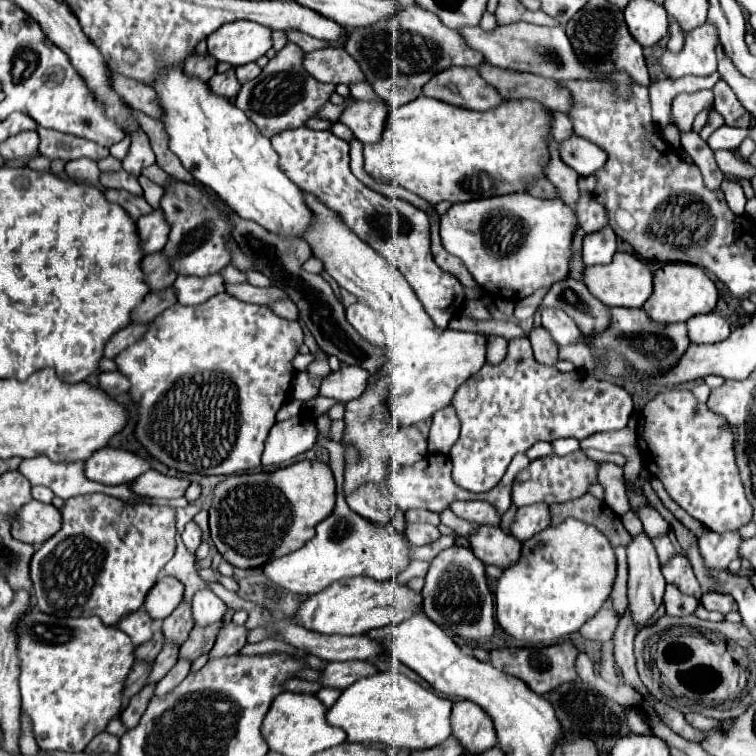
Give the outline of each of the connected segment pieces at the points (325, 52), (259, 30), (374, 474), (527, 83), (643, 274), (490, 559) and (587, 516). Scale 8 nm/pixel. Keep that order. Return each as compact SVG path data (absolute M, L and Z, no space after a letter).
M324 47L306 53L304 69L322 83L346 83L364 81L358 63L342 47Z
M232 21L208 37L208 53L232 67L260 59L272 47L270 29L254 21Z
M380 379L368 393L346 403L344 441L348 441L350 445L356 443L356 447L362 451L364 459L358 465L352 465L344 471L344 495L352 495L358 487L362 487L366 483L374 483L384 493L384 487L386 487L384 479L386 479L388 467L390 467L390 455L384 451L384 437L388 435L388 431L394 429L394 425L388 417L388 411L384 407L384 403L386 403L384 399L388 399L388 379Z
M482 63L478 67L478 73L486 83L496 87L496 91L504 99L532 99L542 103L546 109L562 113L568 113L570 109L572 97L552 79L538 77L532 73L492 67L490 63Z
M616 253L610 265L592 265L584 269L588 291L608 307L642 307L652 293L652 271L630 253Z
M478 525L470 533L468 541L470 541L470 549L476 553L476 557L482 563L498 565L502 569L516 563L522 547L514 535L492 525Z
M586 493L580 499L572 499L568 503L550 505L550 525L552 527L558 527L568 517L584 521L584 523L600 529L608 537L612 547L618 547L618 545L628 547L628 543L632 541L632 537L628 535L628 531L624 529L624 525L620 521L620 517L614 515L614 511L606 503L598 501L590 493Z

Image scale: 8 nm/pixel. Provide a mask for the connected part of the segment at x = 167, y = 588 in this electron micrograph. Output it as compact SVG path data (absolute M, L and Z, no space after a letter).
M160 577L152 587L150 595L144 601L144 609L152 619L168 617L178 605L184 595L184 585L174 577Z

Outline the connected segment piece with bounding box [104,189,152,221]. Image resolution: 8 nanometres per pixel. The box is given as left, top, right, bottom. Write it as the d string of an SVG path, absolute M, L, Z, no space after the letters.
M106 189L104 195L110 203L120 205L130 215L130 219L134 219L134 221L138 221L140 215L152 213L152 207L146 203L144 197L134 197L128 191L118 191L118 189Z

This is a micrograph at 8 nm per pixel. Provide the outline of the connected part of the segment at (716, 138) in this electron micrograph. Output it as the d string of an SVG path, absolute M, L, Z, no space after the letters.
M722 125L710 139L708 139L708 145L710 149L728 149L728 151L734 151L744 139L748 137L748 129L736 129L736 127L728 127L728 125Z

